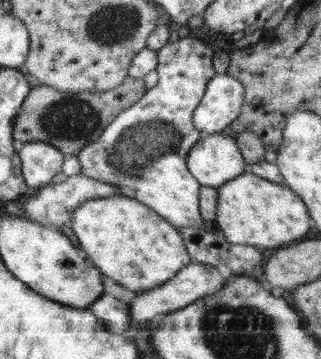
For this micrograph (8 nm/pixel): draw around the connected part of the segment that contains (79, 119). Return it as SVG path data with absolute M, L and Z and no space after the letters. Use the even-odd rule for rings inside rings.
M127 76L119 86L105 92L97 90L65 92L45 84L38 85L37 88L33 88L33 96L29 96L29 104L25 104L25 112L18 112L17 142L19 145L43 142L55 146L66 155L77 156L79 151L101 136L105 127L120 112L137 102L146 90L143 78L130 76Z

